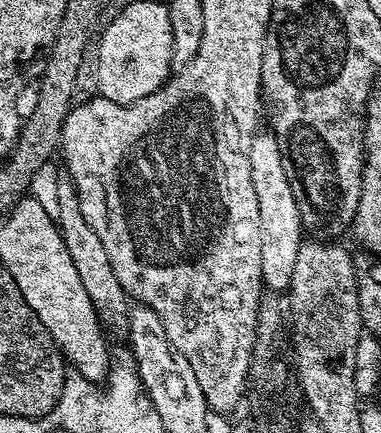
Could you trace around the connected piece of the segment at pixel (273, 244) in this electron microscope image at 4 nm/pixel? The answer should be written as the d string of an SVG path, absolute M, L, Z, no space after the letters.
M271 133L254 135L251 143L251 181L258 198L259 223L262 226L262 258L260 262L262 284L273 293L286 292L291 285L298 249L303 241L303 228L286 170L283 169L278 141Z

